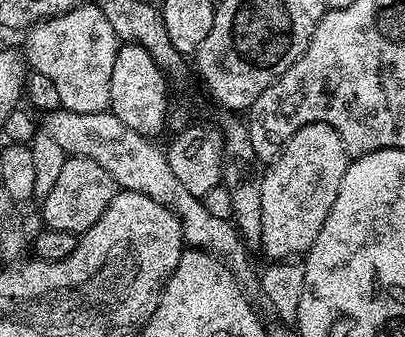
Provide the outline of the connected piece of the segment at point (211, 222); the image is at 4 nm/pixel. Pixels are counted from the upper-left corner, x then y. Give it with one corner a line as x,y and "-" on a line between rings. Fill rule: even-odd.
61,109
47,111
40,127
48,133
48,137
53,137
60,144
60,149
64,149
67,156
91,159
96,161
96,165
100,165
100,169
108,169
112,181
121,190
144,193
152,197
152,201
160,201
160,205
169,207
180,221
183,240
191,248
207,251
222,260
242,286
243,292
259,290
259,272
254,272
254,267
250,264
251,252
243,243
238,228
231,220
208,213
202,200
188,193
188,189
184,189
184,185
176,181
176,176
172,174
172,165
168,165
165,150
161,146
158,148
153,138
136,133
136,129
128,129
128,125
124,125
124,121
120,121
120,117
116,117
109,109
100,113
72,113

